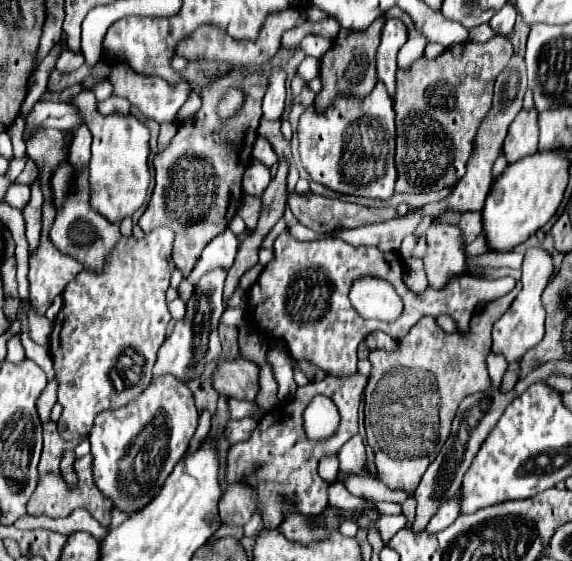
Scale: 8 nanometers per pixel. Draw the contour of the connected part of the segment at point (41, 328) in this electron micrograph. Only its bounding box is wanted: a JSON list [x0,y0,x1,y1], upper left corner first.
[27,306,51,348]

